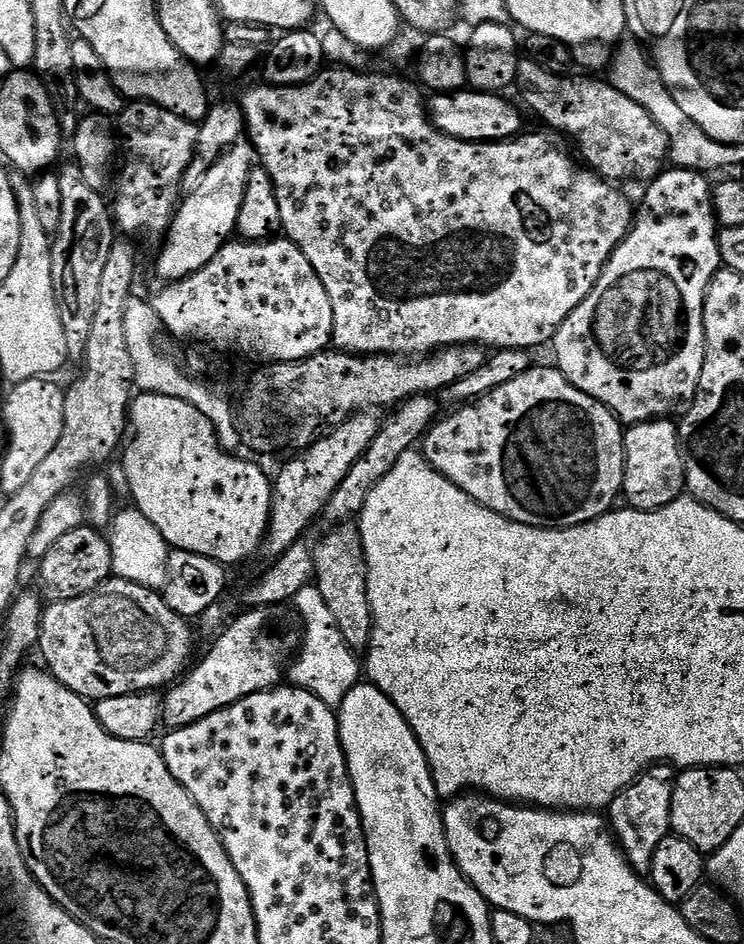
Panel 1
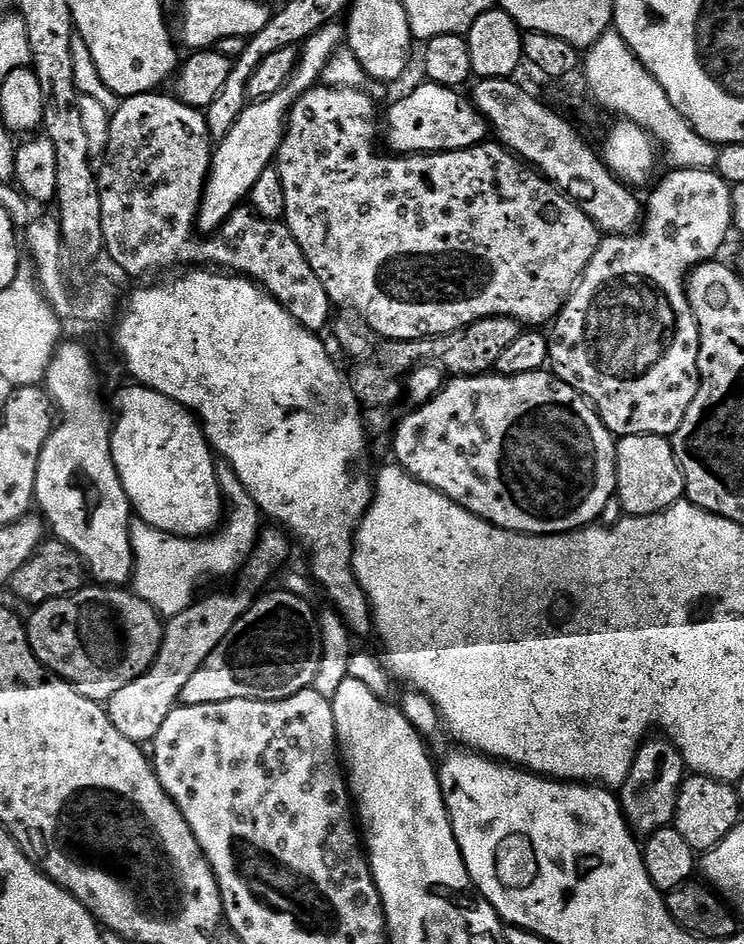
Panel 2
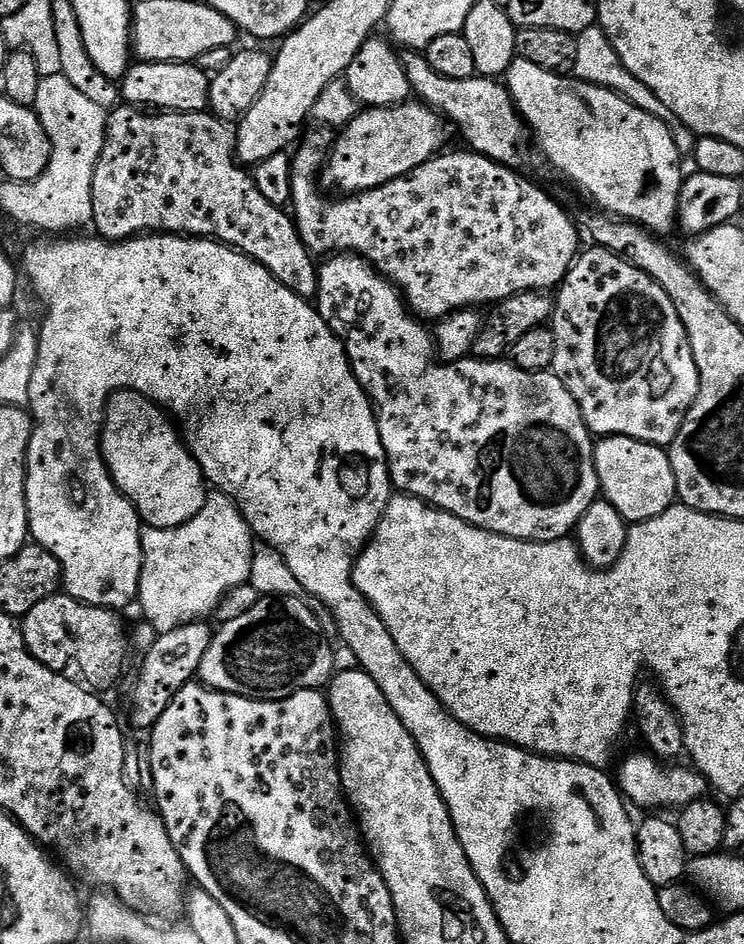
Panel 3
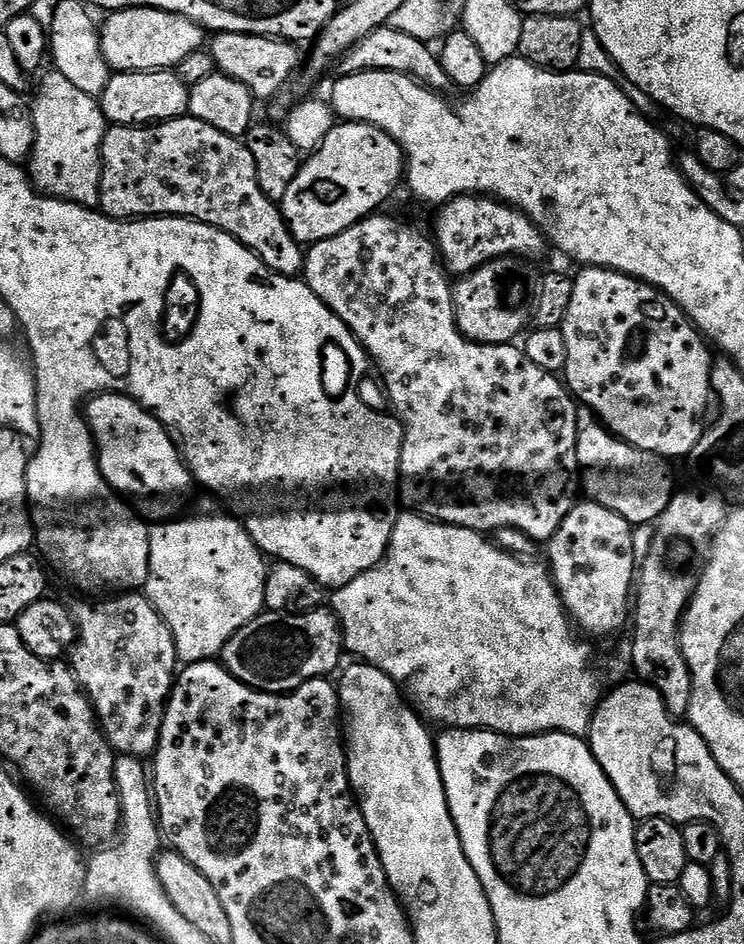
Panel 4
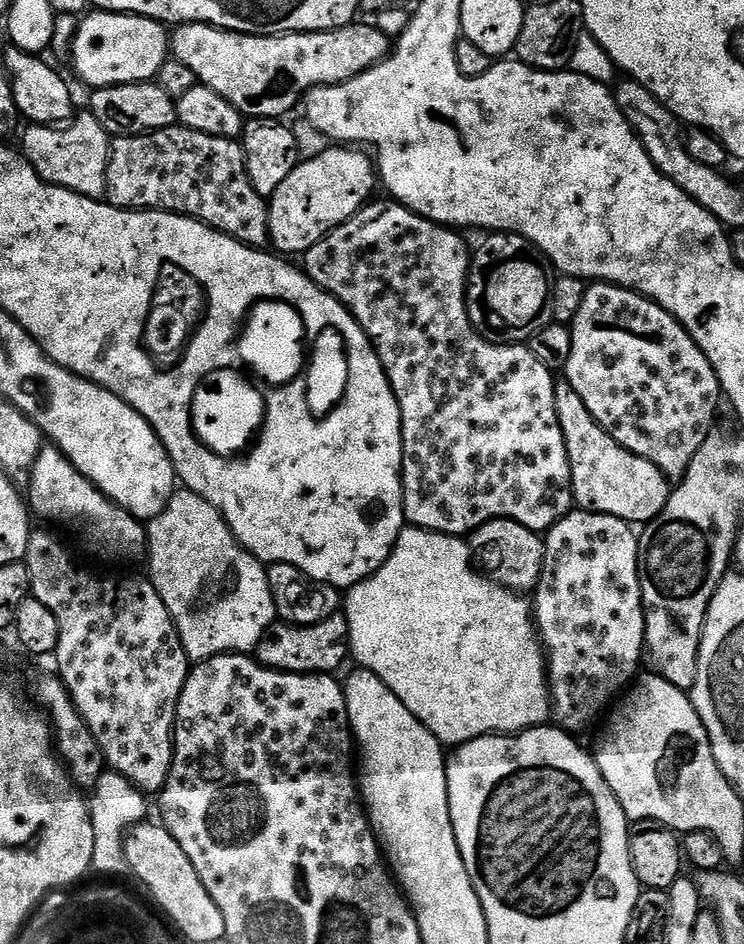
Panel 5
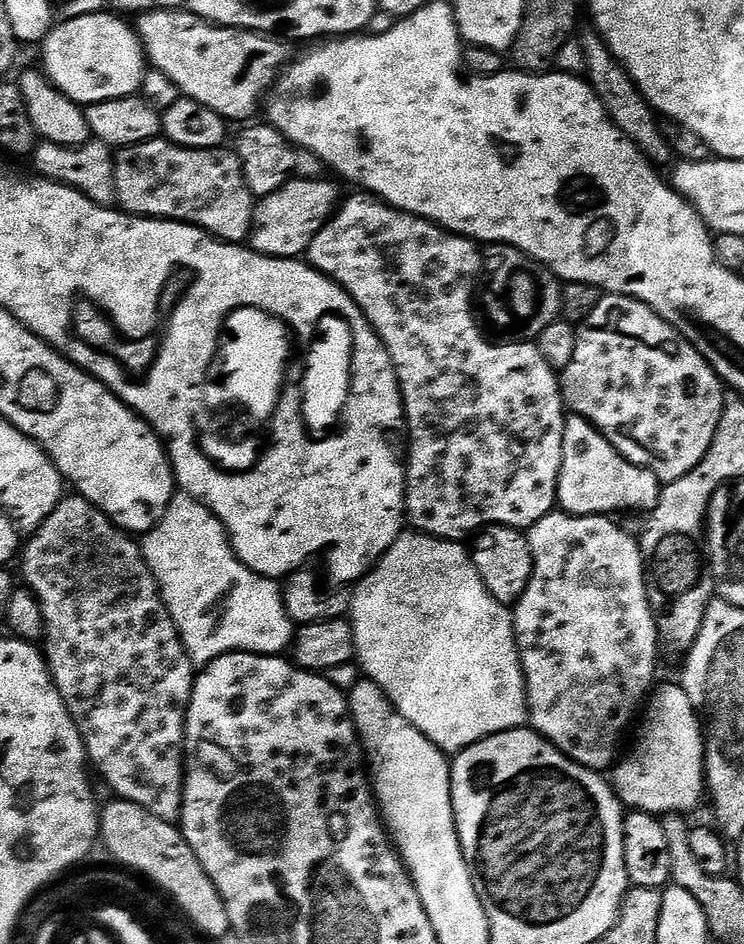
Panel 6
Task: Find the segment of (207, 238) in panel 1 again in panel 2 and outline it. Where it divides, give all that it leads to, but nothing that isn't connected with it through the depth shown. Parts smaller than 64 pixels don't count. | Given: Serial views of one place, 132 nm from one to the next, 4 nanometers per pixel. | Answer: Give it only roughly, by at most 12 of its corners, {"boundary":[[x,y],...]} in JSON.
{"boundary":[[333,22],[304,41],[296,73],[249,103],[215,145],[198,228],[218,231],[280,150],[292,103],[341,47]]}

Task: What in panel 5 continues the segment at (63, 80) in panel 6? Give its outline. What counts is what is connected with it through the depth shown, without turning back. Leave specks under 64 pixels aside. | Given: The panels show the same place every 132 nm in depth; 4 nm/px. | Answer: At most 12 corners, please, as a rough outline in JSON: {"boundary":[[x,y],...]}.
{"boundary":[[89,11],[70,51],[92,90],[151,81],[169,56],[159,20]]}

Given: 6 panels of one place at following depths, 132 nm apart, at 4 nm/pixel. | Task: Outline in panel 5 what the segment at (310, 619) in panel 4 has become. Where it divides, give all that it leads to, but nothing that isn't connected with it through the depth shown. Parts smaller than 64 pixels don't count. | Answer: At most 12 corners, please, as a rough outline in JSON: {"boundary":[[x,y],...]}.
{"boundary":[[348,617],[271,624],[254,656],[273,672],[332,674]]}

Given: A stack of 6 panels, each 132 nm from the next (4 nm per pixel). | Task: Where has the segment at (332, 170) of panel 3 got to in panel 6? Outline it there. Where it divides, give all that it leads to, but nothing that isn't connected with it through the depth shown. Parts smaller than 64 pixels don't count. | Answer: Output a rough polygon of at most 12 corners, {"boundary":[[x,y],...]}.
{"boundary":[[293,178],[255,205],[252,251],[300,258],[338,207]]}

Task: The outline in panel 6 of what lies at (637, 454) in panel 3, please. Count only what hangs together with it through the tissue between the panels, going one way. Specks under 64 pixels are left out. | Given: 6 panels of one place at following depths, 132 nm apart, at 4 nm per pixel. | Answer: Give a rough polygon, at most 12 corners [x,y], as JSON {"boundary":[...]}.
{"boundary":[[589,420],[564,421],[557,505],[647,513],[662,482]]}

